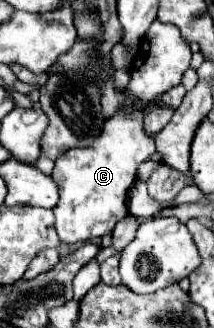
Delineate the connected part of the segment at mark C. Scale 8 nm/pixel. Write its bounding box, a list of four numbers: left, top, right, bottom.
[52,108,154,248]

